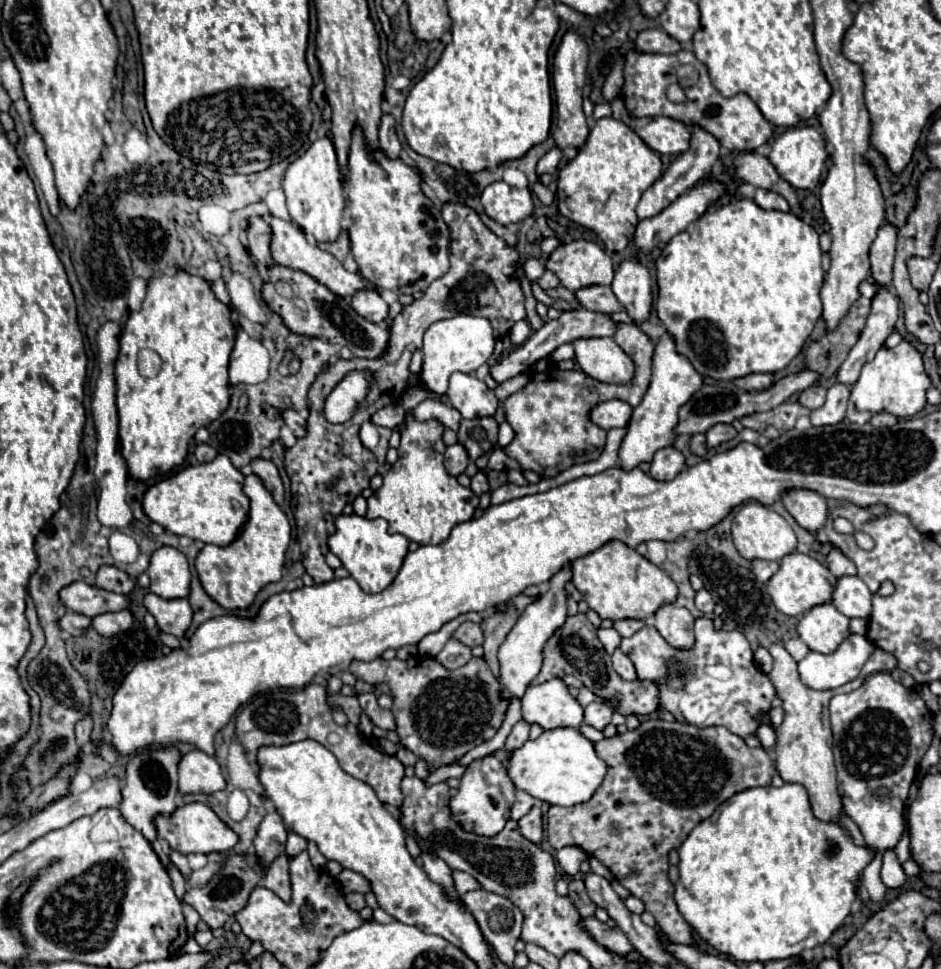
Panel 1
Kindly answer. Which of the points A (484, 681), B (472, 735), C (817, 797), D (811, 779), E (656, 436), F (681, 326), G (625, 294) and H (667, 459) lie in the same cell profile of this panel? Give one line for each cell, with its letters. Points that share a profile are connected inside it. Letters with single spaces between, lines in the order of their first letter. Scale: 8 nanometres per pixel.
A B
C D
E
F
G
H

